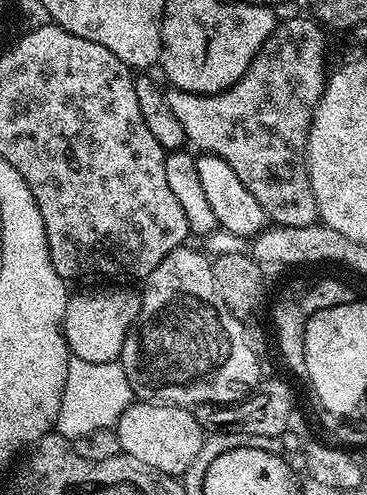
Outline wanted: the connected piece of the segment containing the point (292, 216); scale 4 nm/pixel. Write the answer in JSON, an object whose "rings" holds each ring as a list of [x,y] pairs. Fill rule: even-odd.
{"rings":[[[292,16],[289,20],[281,19],[277,23],[275,30],[270,34],[270,38],[266,38],[264,45],[258,50],[258,54],[254,54],[246,74],[242,74],[242,78],[238,78],[238,82],[234,82],[234,86],[230,86],[224,92],[210,94],[209,96],[194,94],[193,92],[181,92],[179,90],[168,92],[170,110],[174,110],[174,114],[178,117],[178,122],[182,122],[182,126],[186,130],[187,143],[189,145],[193,144],[191,147],[197,153],[217,156],[222,158],[222,162],[227,162],[233,168],[234,174],[238,174],[238,178],[242,181],[242,186],[246,186],[246,190],[250,190],[250,194],[254,194],[254,198],[258,198],[258,206],[262,206],[262,210],[266,210],[269,221],[276,226],[310,226],[320,220],[318,202],[314,198],[314,190],[310,186],[310,178],[308,177],[307,154],[308,131],[312,125],[312,116],[316,113],[316,107],[322,98],[326,83],[326,71],[324,72],[324,35],[326,35],[326,32],[315,19],[305,16]]]}

